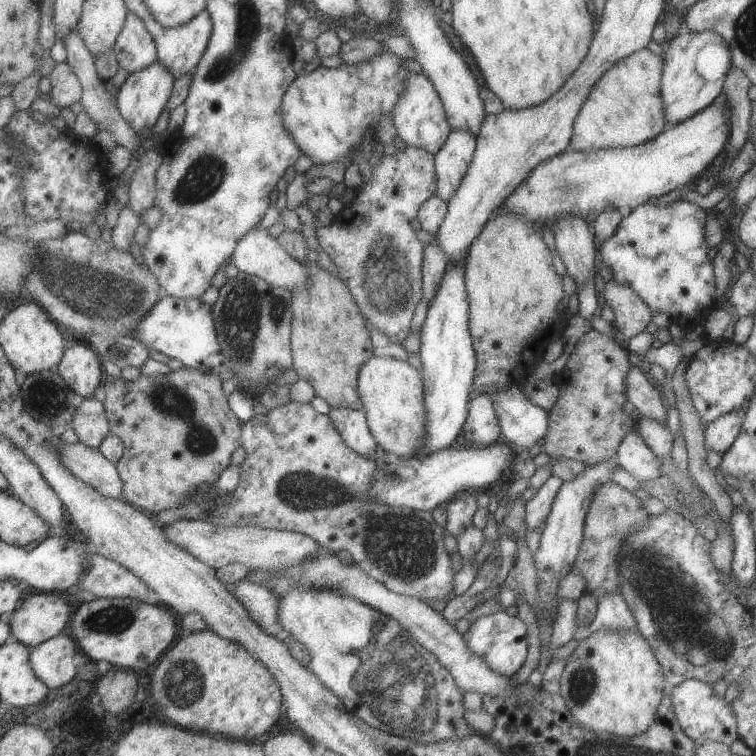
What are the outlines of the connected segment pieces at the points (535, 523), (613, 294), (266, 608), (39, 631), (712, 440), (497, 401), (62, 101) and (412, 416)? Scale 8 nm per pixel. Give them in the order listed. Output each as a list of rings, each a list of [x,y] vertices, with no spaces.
[[[551,474],[549,480],[525,504],[525,526],[527,526],[527,532],[537,532],[539,526],[545,524],[561,484],[563,484],[563,480],[559,476],[555,476],[555,474]]]
[[[609,280],[605,284],[603,296],[605,296],[605,304],[609,304],[615,316],[613,322],[617,326],[621,342],[629,342],[633,336],[641,334],[649,326],[653,318],[651,308],[645,306],[645,302],[641,302],[641,298],[637,298],[625,286],[619,286],[613,280]]]
[[[245,578],[233,584],[233,598],[265,634],[273,638],[281,636],[281,626],[277,624],[277,596],[273,590]]]
[[[37,592],[23,600],[21,608],[15,610],[15,614],[11,616],[11,634],[17,638],[17,642],[33,650],[35,646],[67,630],[71,606],[65,594]]]
[[[739,406],[735,410],[729,410],[729,412],[717,416],[713,422],[709,422],[705,428],[705,448],[711,448],[723,456],[725,450],[735,440],[735,436],[739,434],[745,412],[747,412],[747,408]]]
[[[519,384],[509,386],[503,392],[491,396],[493,408],[501,426],[501,434],[511,446],[533,448],[541,438],[545,438],[551,416],[541,408],[533,406],[519,390]]]
[[[55,64],[49,68],[49,80],[51,80],[51,94],[47,96],[49,102],[53,102],[59,110],[67,108],[69,104],[81,102],[83,90],[79,86],[77,76],[71,72],[67,64]]]
[[[371,356],[369,360],[361,362],[355,382],[361,408],[367,418],[367,426],[375,444],[379,444],[385,452],[393,456],[411,458],[417,440],[423,436],[421,372],[417,372],[407,360],[401,358]]]

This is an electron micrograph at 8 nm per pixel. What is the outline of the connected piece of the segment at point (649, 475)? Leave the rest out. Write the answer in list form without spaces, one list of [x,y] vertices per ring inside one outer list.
[[[627,430],[617,448],[615,462],[621,470],[631,474],[635,480],[655,480],[659,478],[659,460],[641,440],[641,434],[635,430]]]

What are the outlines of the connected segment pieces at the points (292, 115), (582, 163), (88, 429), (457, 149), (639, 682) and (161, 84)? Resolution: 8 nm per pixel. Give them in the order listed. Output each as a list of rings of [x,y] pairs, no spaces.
[[[385,50],[381,56],[371,58],[371,62],[359,62],[355,66],[347,66],[341,64],[335,70],[327,70],[327,68],[313,68],[313,70],[305,70],[303,74],[299,74],[287,88],[287,92],[283,94],[283,102],[281,102],[281,118],[283,118],[283,126],[285,130],[289,130],[289,134],[293,136],[299,152],[309,154],[309,158],[315,162],[319,162],[321,166],[333,160],[341,160],[341,158],[349,158],[353,152],[353,146],[361,144],[361,136],[365,130],[373,130],[375,126],[375,118],[385,114],[389,116],[391,108],[395,106],[397,94],[401,92],[403,86],[403,78],[405,78],[405,70],[399,66],[397,56],[393,56],[389,50]]]
[[[707,106],[699,114],[691,116],[689,120],[675,124],[671,128],[665,128],[659,136],[651,138],[649,142],[643,142],[639,146],[631,148],[609,148],[609,150],[589,150],[589,152],[565,152],[557,154],[541,164],[537,164],[529,178],[525,178],[513,194],[503,202],[501,210],[507,208],[513,214],[521,214],[525,220],[541,226],[547,224],[547,220],[553,220],[561,212],[571,212],[587,220],[587,224],[593,222],[593,218],[605,208],[605,206],[629,206],[631,210],[637,208],[639,204],[649,204],[655,202],[659,196],[667,196],[673,190],[685,188],[687,182],[691,180],[701,180],[705,174],[705,168],[713,158],[719,154],[719,150],[729,142],[729,120],[727,120],[727,108],[715,108]]]
[[[93,396],[81,398],[79,406],[73,410],[69,424],[71,424],[73,434],[77,436],[77,442],[93,450],[97,450],[99,442],[109,432],[103,402],[99,402]]]
[[[449,128],[443,146],[433,154],[435,186],[437,186],[435,196],[445,200],[445,204],[449,196],[455,192],[461,176],[465,174],[475,144],[477,144],[477,136],[471,130]]]
[[[601,628],[589,632],[587,638],[577,640],[577,646],[565,658],[559,678],[559,696],[565,700],[565,706],[573,714],[573,720],[587,730],[609,732],[611,736],[641,734],[645,726],[649,726],[655,718],[655,708],[661,700],[663,688],[663,672],[653,656],[653,650],[637,628]]]
[[[153,62],[137,72],[131,72],[125,82],[119,86],[117,90],[117,112],[121,114],[123,122],[131,126],[133,132],[139,132],[139,130],[147,130],[151,126],[155,126],[159,114],[167,108],[167,102],[171,98],[171,90],[173,90],[173,74],[163,68],[161,62]]]

